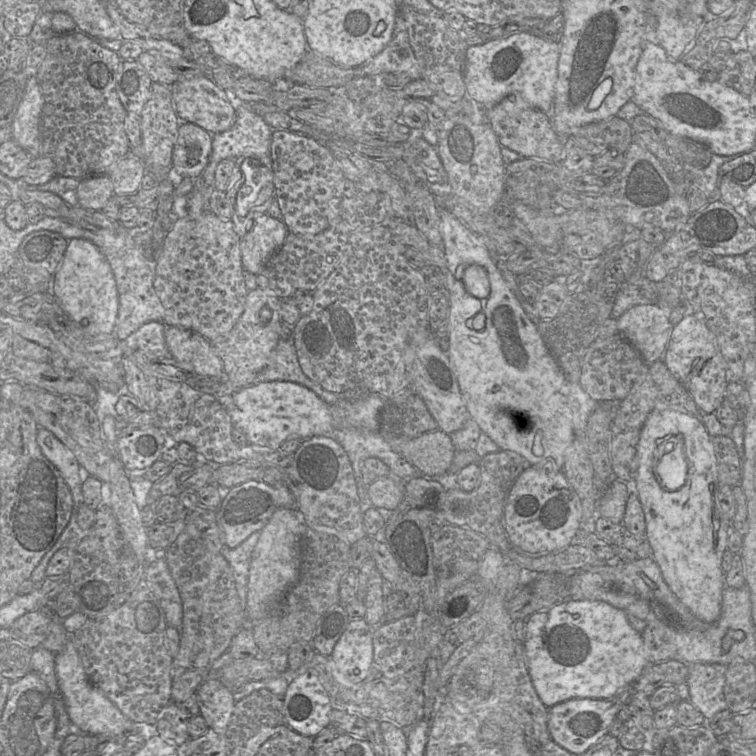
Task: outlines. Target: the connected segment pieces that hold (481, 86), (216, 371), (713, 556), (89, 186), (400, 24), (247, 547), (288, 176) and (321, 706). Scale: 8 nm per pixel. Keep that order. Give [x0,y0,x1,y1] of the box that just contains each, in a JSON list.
[[463,32,559,119],[164,325,227,382],[633,409,733,623],[77,175,114,211],[357,14,422,80],[221,532,259,608],[271,130,346,235],[283,670,333,738]]

